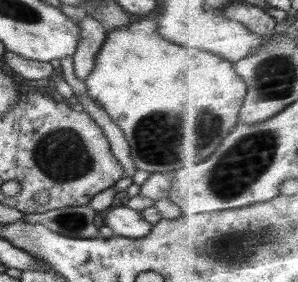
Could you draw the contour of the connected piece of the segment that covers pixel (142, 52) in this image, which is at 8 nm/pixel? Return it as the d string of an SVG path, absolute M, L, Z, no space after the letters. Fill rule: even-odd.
M142 17L139 22L134 22L128 26L118 27L116 30L107 31L107 37L99 50L98 56L95 58L94 68L90 71L89 77L86 78L85 84L88 96L99 106L102 107L106 114L119 126L130 145L130 153L134 166L140 170L148 172L171 173L178 170L178 167L186 165L198 165L204 160L208 160L216 149L228 138L229 134L234 131L241 122L241 110L245 105L247 94L249 93L249 83L238 74L235 62L216 54L215 52L194 48L182 48L172 44L166 38L162 38L156 30L154 20L148 20Z

